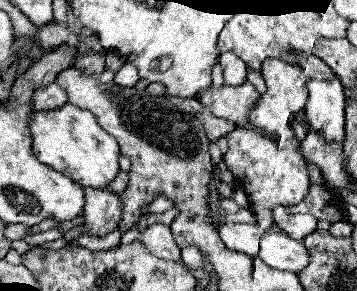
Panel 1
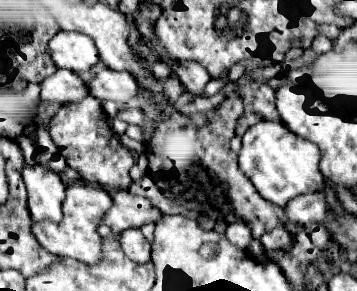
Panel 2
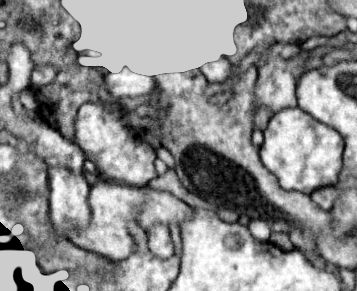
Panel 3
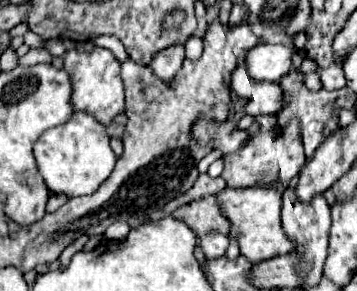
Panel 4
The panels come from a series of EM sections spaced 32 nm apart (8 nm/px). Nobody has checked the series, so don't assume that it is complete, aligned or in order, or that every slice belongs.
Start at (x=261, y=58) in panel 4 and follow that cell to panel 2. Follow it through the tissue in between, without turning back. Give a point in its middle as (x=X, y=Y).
(x=71, y=51)

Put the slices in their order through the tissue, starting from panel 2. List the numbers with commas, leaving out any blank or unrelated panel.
2, 1, 3, 4

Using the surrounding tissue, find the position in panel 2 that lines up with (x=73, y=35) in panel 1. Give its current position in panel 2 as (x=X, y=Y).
(x=306, y=268)

